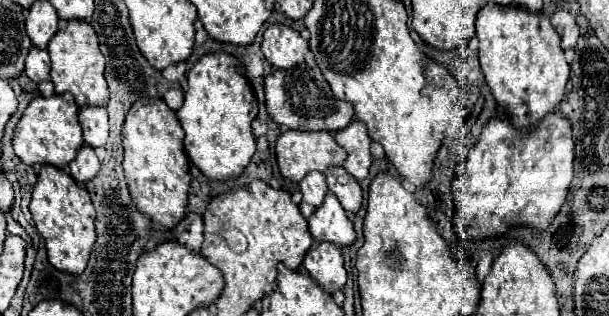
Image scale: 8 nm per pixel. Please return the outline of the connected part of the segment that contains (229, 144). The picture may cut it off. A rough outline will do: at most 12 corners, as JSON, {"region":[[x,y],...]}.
{"region":[[204,54],[176,112],[210,180],[256,152],[254,92],[238,58]]}

